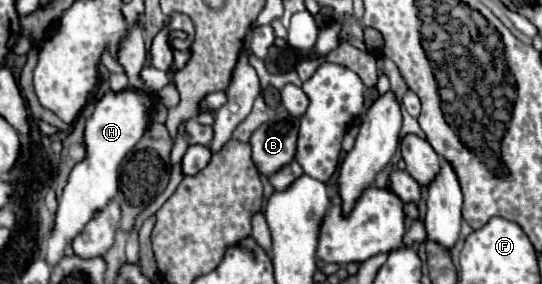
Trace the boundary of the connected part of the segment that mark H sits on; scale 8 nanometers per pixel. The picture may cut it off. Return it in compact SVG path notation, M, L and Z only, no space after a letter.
M106 92L106 96L96 104L96 110L92 118L86 122L86 158L74 166L70 172L68 184L62 192L62 198L58 198L58 212L56 212L56 226L54 232L48 238L48 254L46 262L52 266L58 262L58 258L64 256L66 244L86 226L90 218L98 210L102 210L114 196L116 196L116 178L120 162L126 158L126 154L138 144L142 134L148 128L150 122L150 110L154 106L154 98L144 92Z

